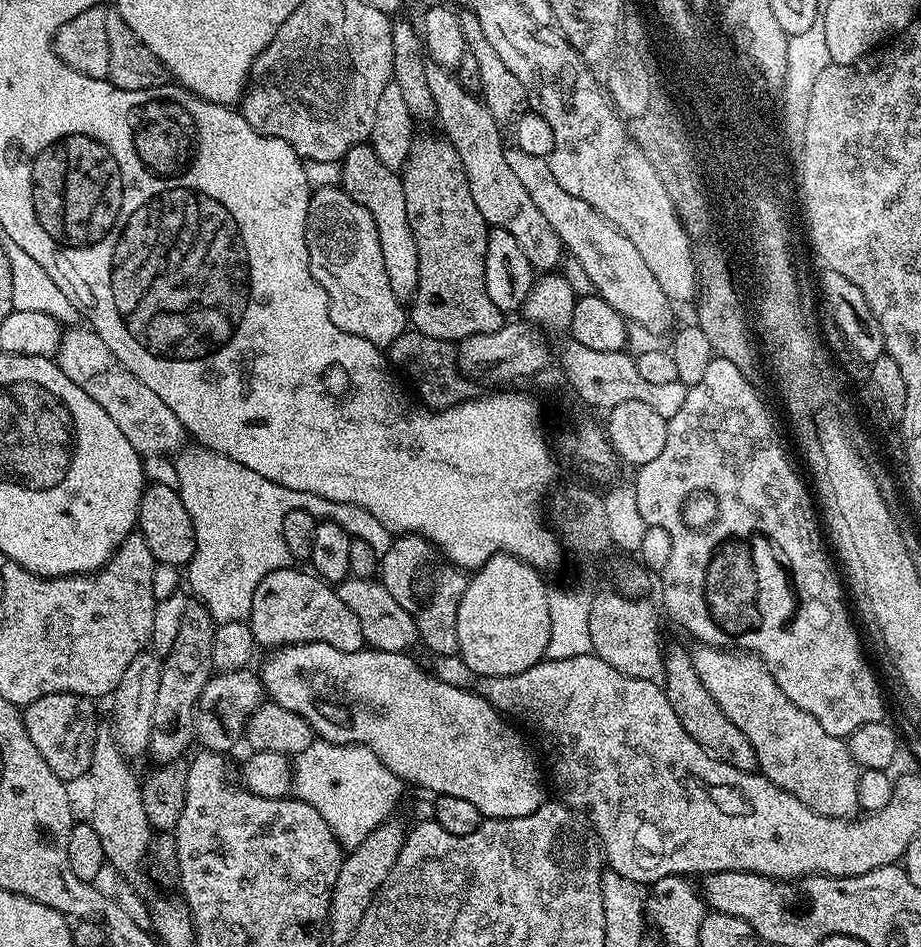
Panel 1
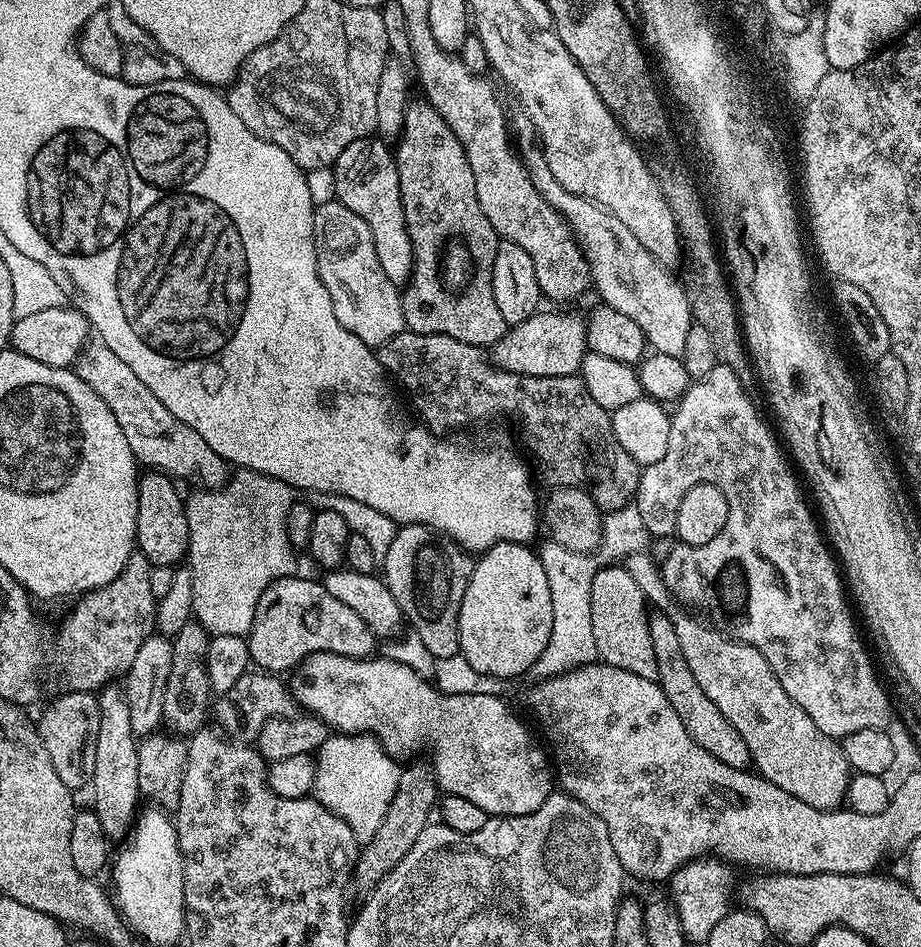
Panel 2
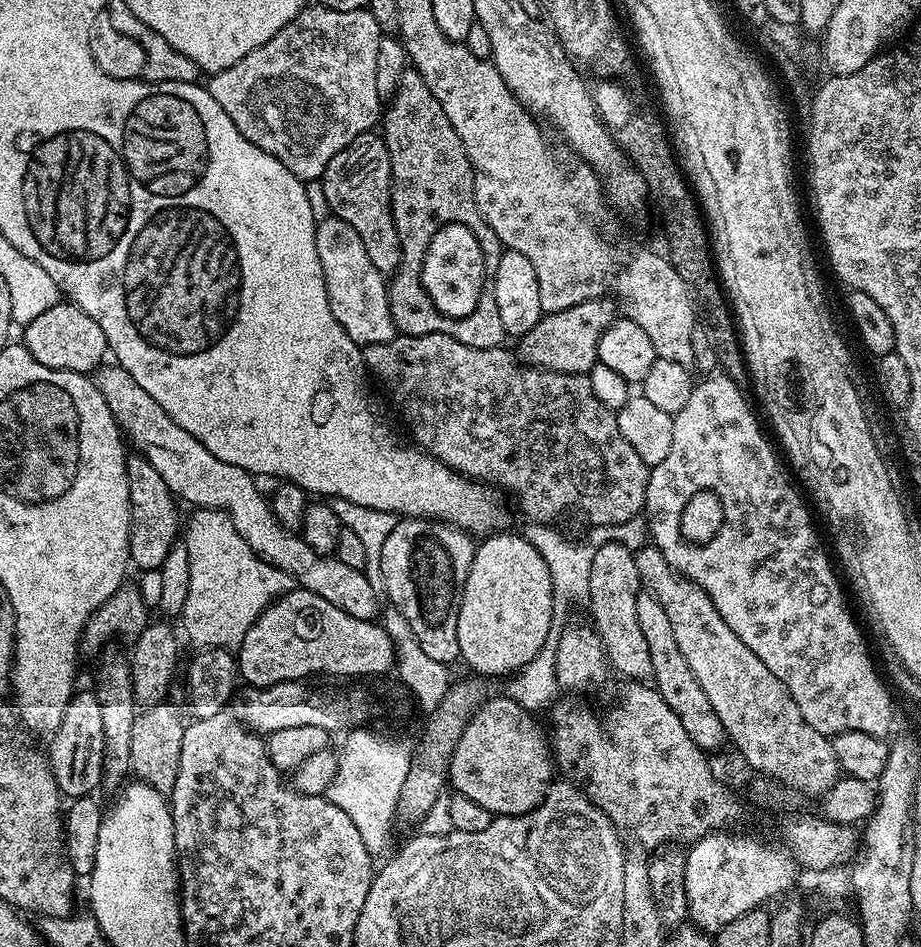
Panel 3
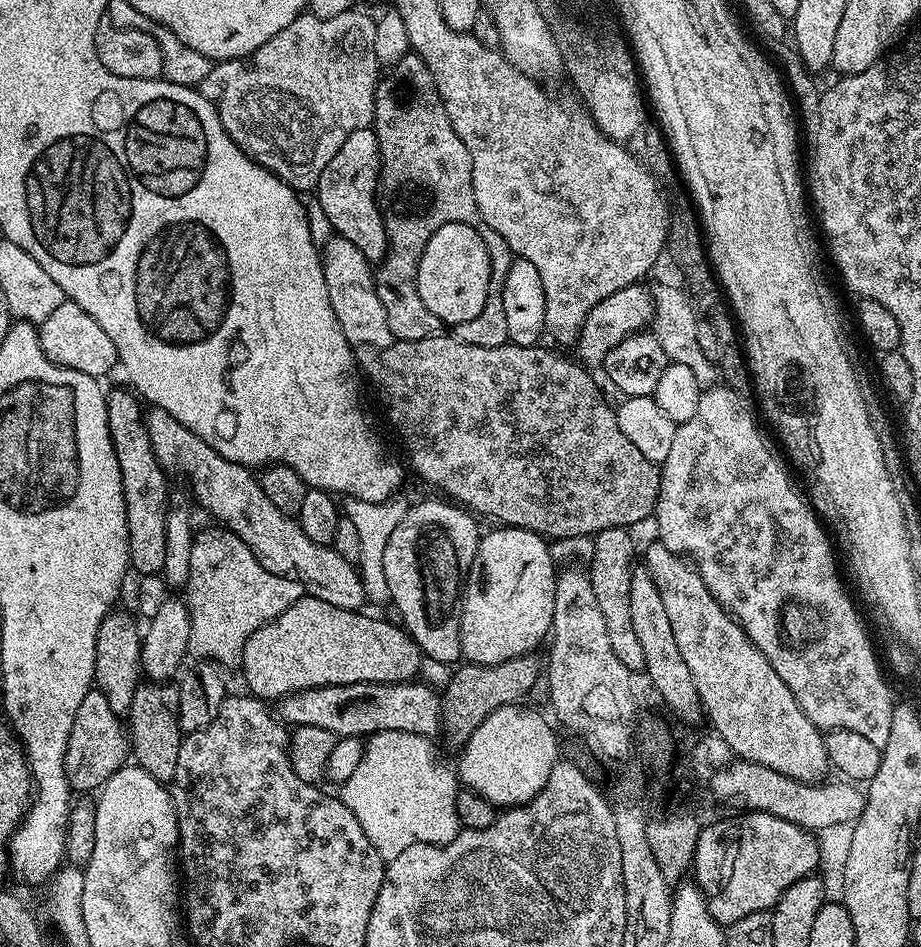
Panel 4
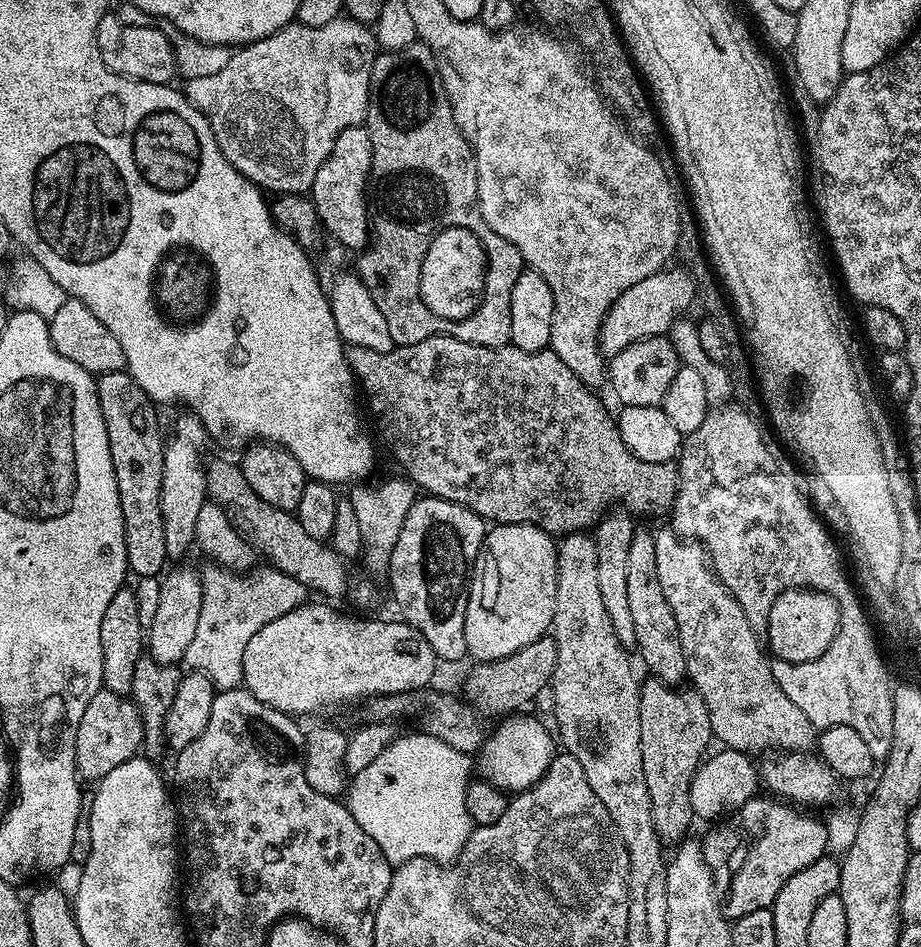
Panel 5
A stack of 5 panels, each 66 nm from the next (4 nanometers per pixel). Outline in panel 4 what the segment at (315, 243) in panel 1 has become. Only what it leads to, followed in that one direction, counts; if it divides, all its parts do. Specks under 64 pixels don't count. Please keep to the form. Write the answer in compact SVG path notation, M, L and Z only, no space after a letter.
M333 235L330 242L322 250L324 261L324 277L326 278L326 294L330 294L330 306L334 306L334 314L353 346L365 344L385 348L394 342L390 326L386 322L386 310L382 310L382 298L378 298L376 278L373 265L346 238Z

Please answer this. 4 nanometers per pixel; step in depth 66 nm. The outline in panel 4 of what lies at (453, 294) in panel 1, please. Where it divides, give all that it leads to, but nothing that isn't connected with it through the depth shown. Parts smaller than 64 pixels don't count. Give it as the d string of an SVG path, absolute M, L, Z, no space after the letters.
M409 54L403 56L401 60L395 61L391 65L392 68L388 73L381 75L376 81L376 97L374 98L374 118L370 125L373 132L375 132L378 138L378 150L380 151L380 187L381 193L388 192L388 204L386 200L386 207L383 209L384 213L384 225L386 226L386 234L388 235L388 253L385 254L383 260L379 261L378 267L375 269L374 275L376 278L376 289L378 290L378 298L382 298L382 310L386 310L386 322L390 326L393 337L396 340L417 340L423 336L430 336L439 333L442 328L437 315L432 314L430 310L426 308L426 305L419 297L418 290L418 266L422 259L423 251L426 249L426 244L430 241L430 236L434 234L436 230L441 229L446 223L465 223L470 226L471 229L478 232L479 237L486 244L486 251L490 258L490 282L489 292L486 294L486 302L483 303L483 309L479 311L479 315L471 319L470 322L464 322L454 328L454 334L462 342L467 344L477 344L478 346L502 346L509 343L508 335L506 334L506 313L504 307L502 307L502 286L504 285L504 279L506 274L510 270L512 261L514 259L514 253L508 248L508 244L498 235L494 230L490 230L490 226L486 226L486 222L482 218L482 214L478 210L478 206L474 202L474 190L472 189L472 163L470 162L470 150L466 150L466 146L462 142L462 138L458 138L458 134L454 130L454 126L450 126L450 118L446 114L446 106L442 102L442 98L438 94L438 86L434 86L434 74L430 74L430 66L426 66L426 62L422 62L422 58L415 54Z

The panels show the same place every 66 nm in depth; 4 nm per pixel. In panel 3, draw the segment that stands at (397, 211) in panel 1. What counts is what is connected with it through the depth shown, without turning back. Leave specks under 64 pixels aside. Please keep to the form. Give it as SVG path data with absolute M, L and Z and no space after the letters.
M376 130L358 134L350 146L330 158L322 183L329 213L342 218L342 222L350 222L350 226L358 230L370 262L374 262L382 273L397 272L400 269L402 246L392 217L392 167L383 135Z

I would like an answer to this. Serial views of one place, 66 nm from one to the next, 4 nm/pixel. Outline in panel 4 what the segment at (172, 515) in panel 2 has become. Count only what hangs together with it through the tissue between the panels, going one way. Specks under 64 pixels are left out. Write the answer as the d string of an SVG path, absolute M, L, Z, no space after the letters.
M124 388L107 393L106 414L118 458L118 470L122 474L122 494L128 523L128 563L133 573L154 576L163 573L166 562L166 518L170 507L168 480L164 477L167 476L166 469L160 465L150 446L144 425L145 405L135 391Z

